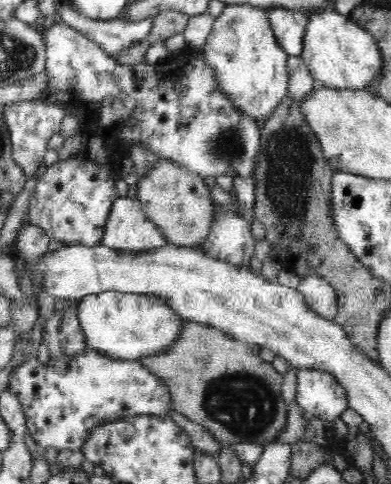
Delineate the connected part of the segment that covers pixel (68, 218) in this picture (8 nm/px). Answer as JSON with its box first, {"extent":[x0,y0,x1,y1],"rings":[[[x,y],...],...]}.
{"extent":[28,151,120,247],"rings":[[[80,151],[74,158],[65,161],[58,159],[52,166],[44,166],[37,178],[38,183],[29,200],[28,223],[39,226],[51,239],[56,238],[66,245],[82,244],[93,247],[100,244],[113,202],[118,198],[114,192],[115,181],[120,178],[117,165],[110,167],[107,163],[106,166],[101,166]]]}

